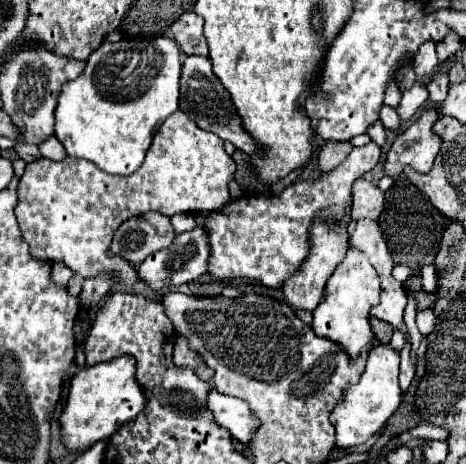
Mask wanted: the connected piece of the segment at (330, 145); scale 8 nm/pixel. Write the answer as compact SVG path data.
M324 140L324 146L318 150L316 156L316 168L318 174L326 174L332 172L336 166L340 166L346 156L354 150L354 146L346 140L346 142L336 142L336 140Z

